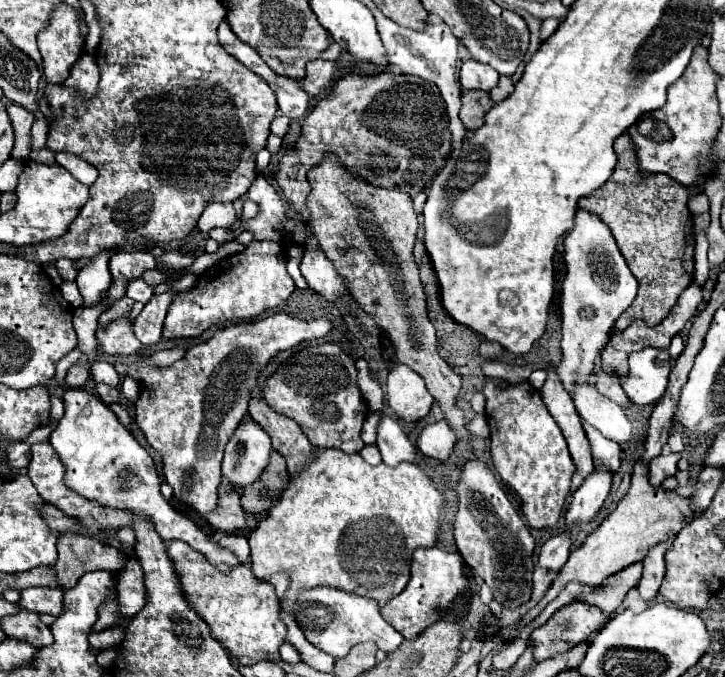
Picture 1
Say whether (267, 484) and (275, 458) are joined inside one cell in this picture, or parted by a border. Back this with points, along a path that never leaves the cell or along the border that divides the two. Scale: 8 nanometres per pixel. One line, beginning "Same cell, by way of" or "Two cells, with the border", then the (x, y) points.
Same cell, by way of (271, 471)

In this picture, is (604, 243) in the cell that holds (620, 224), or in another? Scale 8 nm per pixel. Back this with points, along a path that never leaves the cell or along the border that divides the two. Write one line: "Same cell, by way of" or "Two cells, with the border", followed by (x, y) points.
Two cells, with the border (577, 208), (594, 213), (595, 216), (599, 217), (599, 220), (608, 225), (630, 271), (638, 280), (639, 287), (634, 302), (620, 315), (616, 322)

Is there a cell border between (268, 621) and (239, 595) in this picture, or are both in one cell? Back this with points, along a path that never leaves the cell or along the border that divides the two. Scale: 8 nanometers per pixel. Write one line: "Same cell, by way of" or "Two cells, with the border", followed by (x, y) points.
Same cell, by way of (250, 613)

